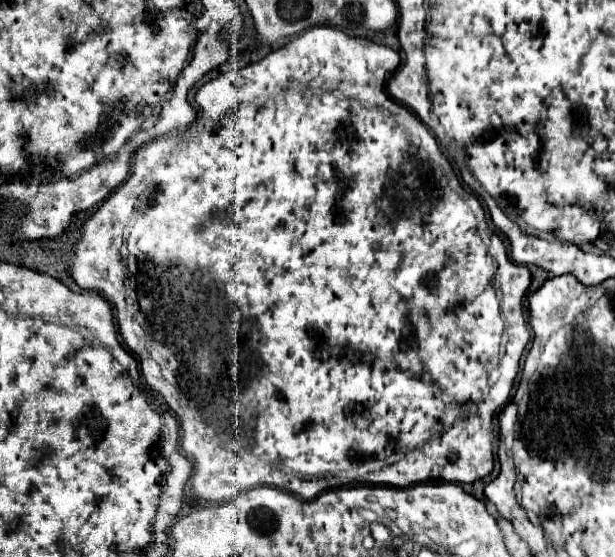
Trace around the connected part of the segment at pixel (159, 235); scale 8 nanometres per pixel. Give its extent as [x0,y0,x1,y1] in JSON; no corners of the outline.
[72,27,531,512]

